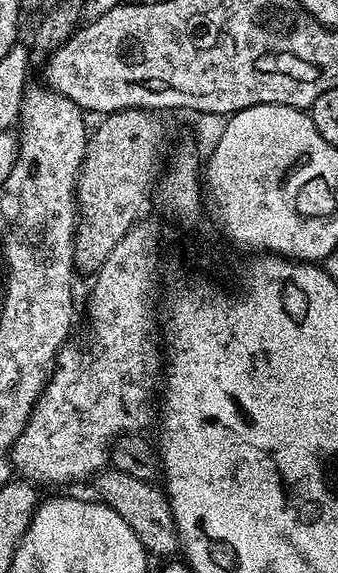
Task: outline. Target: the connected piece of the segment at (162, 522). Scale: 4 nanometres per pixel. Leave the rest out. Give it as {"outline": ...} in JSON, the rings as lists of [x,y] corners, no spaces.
{"outline":[[[112,469],[98,471],[95,482],[97,482],[97,491],[101,494],[98,495],[100,502],[115,509],[115,513],[119,513],[119,517],[123,517],[123,521],[127,521],[127,525],[131,525],[135,537],[139,537],[139,541],[145,546],[146,552],[150,556],[169,555],[165,557],[173,557],[178,554],[179,544],[175,517],[171,513],[169,499],[156,482],[131,477],[131,473]]]}

